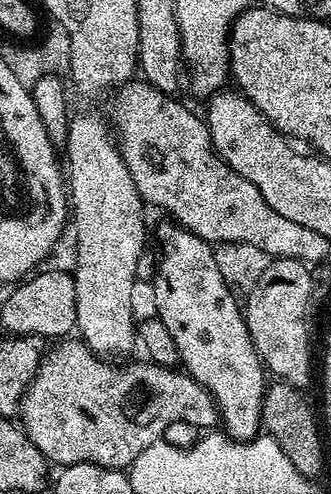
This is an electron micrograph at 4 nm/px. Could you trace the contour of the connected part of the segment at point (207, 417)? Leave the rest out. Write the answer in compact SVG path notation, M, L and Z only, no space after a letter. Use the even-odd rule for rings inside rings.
M69 336L64 340L58 341L56 344L44 351L39 368L35 372L35 376L31 380L31 384L25 389L25 394L21 397L21 409L19 411L19 425L25 431L25 435L31 440L31 444L35 444L35 448L39 448L39 452L43 452L43 456L49 459L50 463L56 464L58 467L64 468L71 464L99 464L103 468L111 468L112 470L128 471L133 461L139 456L139 452L143 452L143 448L151 448L151 444L162 441L167 430L167 424L175 424L182 422L183 424L195 424L198 431L205 432L210 428L216 427L219 422L217 413L217 405L215 400L209 394L207 388L203 388L203 384L199 384L190 374L182 372L177 368L168 366L156 366L154 362L142 360L142 362L129 362L126 366L112 366L112 361L106 360L90 348L90 346L76 337Z

